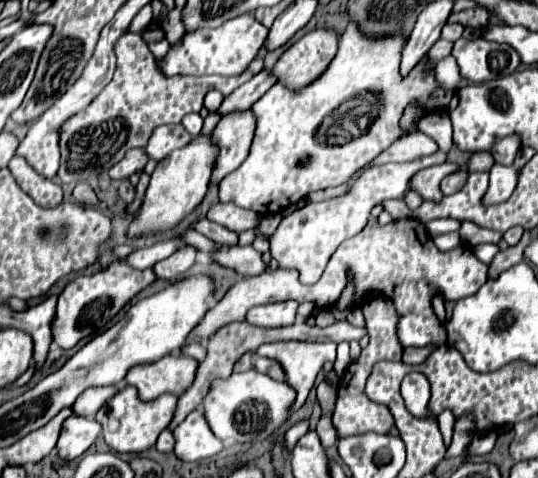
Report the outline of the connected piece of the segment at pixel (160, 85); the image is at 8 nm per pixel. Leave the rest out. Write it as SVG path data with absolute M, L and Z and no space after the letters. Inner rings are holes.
M127 33L121 41L117 41L115 55L117 71L113 75L113 81L93 99L87 109L73 115L61 127L61 167L57 171L57 177L63 183L87 181L89 177L107 171L123 159L127 149L144 148L157 126L181 123L187 113L201 111L207 91L217 89L223 95L229 95L235 91L235 87L247 83L263 69L263 61L255 59L245 73L233 79L219 75L201 79L189 75L165 77L161 69L157 69L155 57L143 41L143 33ZM149 75L153 75L153 85L141 85L145 83L145 77L149 81Z

